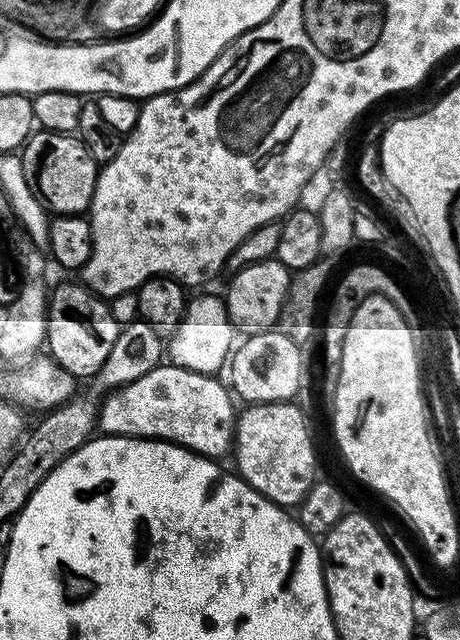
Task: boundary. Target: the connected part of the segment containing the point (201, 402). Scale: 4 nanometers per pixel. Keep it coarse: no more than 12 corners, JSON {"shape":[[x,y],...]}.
{"shape":[[160,363],[99,410],[105,434],[233,452],[221,378]]}

